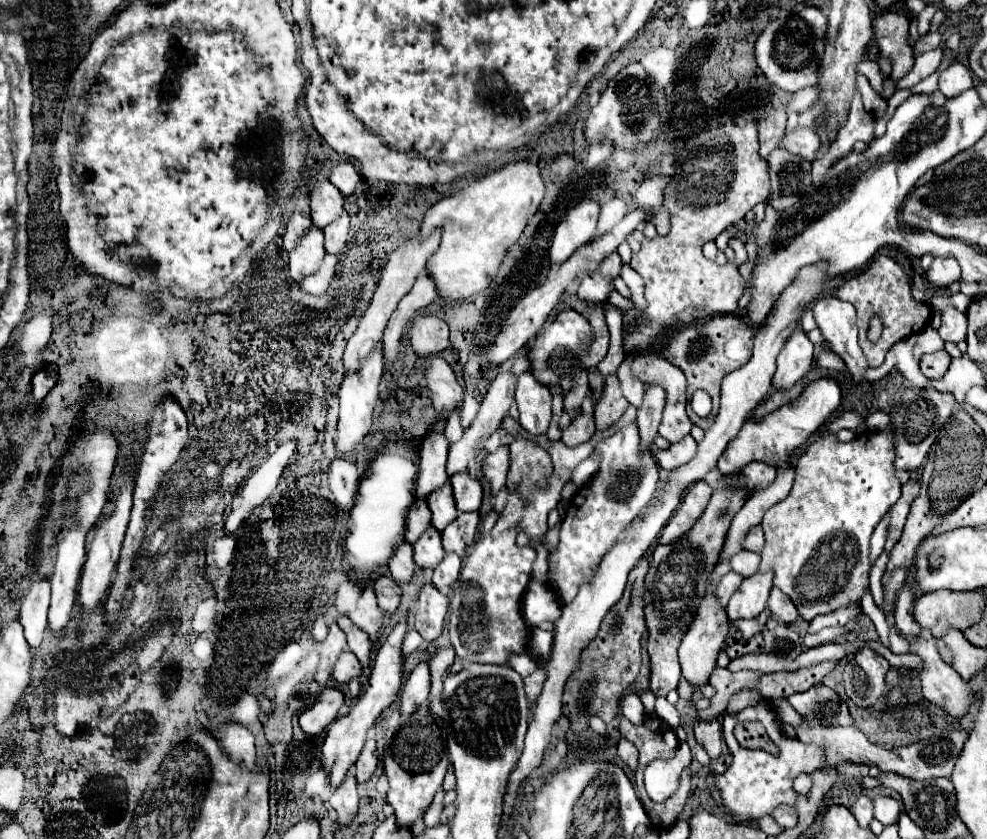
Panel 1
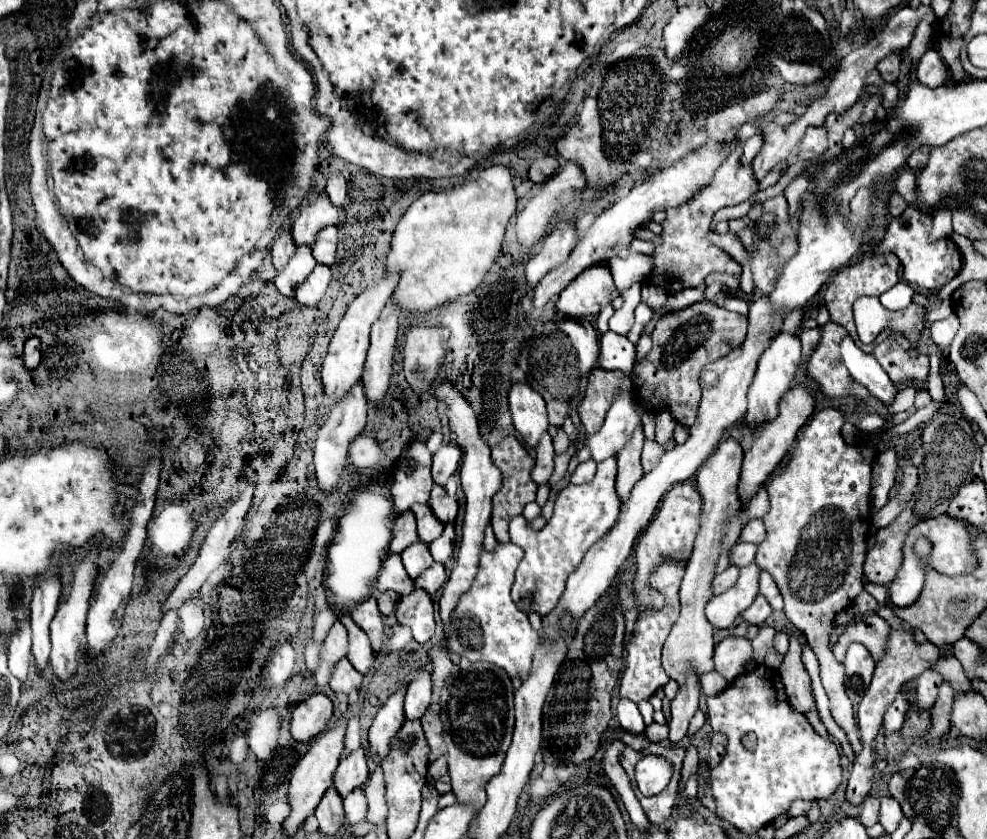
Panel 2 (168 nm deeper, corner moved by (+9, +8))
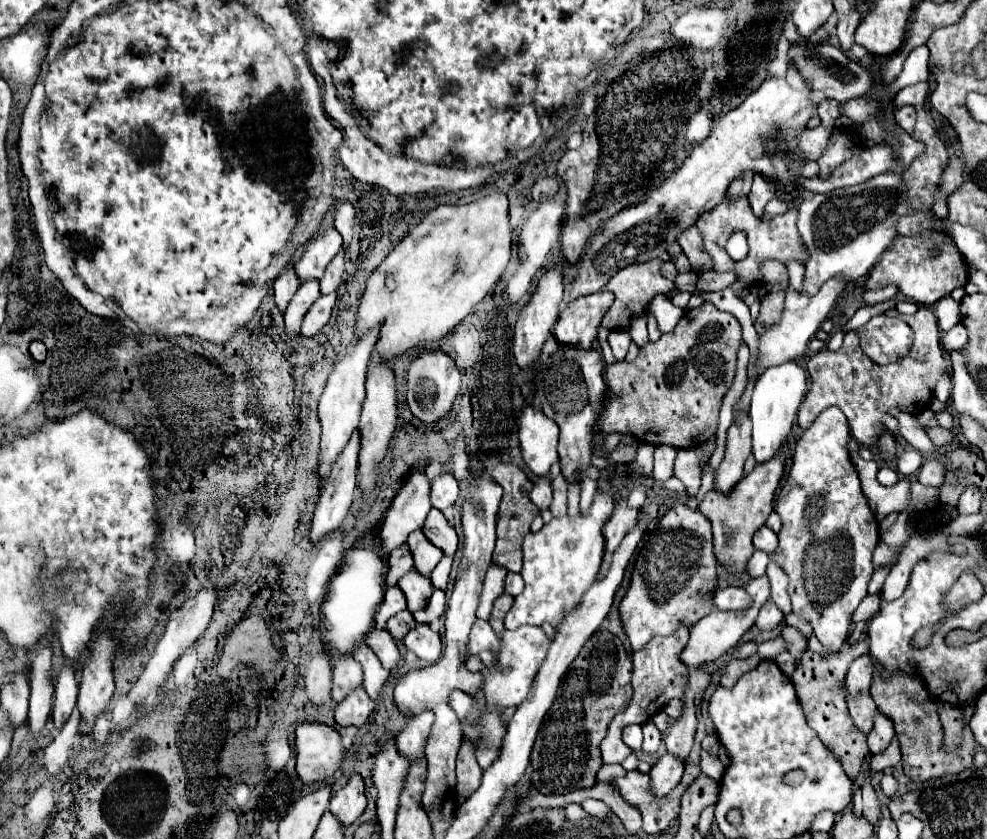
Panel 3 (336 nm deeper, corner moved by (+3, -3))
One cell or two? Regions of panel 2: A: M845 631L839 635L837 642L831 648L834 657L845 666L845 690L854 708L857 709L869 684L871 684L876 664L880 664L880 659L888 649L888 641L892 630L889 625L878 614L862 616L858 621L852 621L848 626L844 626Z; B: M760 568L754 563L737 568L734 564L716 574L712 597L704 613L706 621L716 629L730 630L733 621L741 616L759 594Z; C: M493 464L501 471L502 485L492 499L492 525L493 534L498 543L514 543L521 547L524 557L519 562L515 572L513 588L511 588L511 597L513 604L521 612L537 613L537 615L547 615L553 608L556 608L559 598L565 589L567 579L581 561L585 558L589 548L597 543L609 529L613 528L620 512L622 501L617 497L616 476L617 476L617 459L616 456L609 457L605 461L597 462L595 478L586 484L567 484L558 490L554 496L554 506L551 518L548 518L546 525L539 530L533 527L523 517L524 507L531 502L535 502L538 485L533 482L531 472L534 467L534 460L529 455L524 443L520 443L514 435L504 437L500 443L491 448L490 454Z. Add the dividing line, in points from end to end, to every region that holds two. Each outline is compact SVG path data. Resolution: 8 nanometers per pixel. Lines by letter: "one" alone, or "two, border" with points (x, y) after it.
A: two, border (842, 661), (846, 649), (853, 642), (860, 642), (868, 650), (875, 664)
B: two, border (739, 568), (738, 576), (732, 586), (714, 596)
C: two, border (522, 514), (518, 514), (508, 524), (507, 532), (510, 541)

